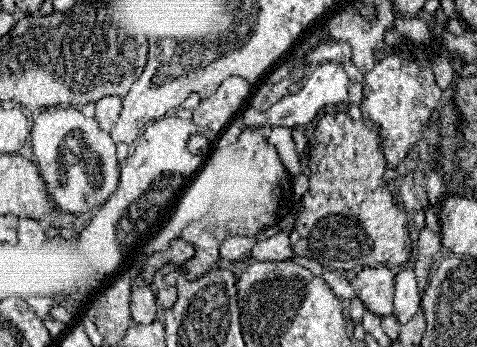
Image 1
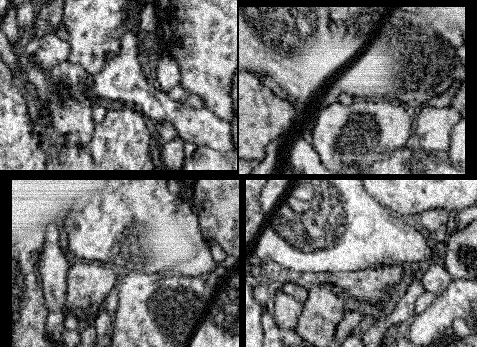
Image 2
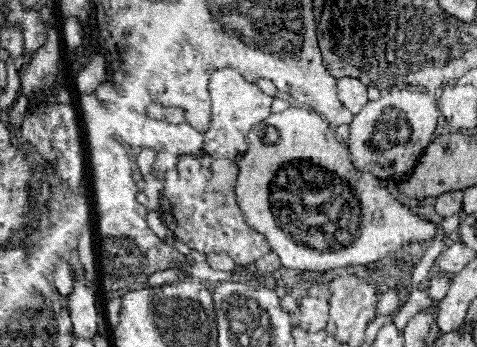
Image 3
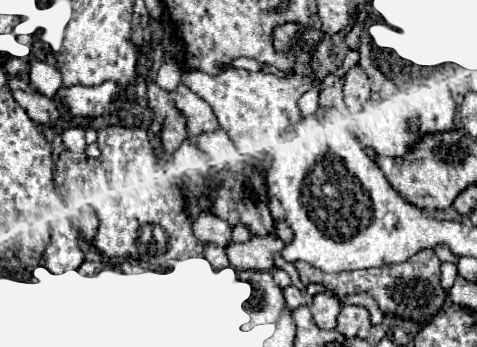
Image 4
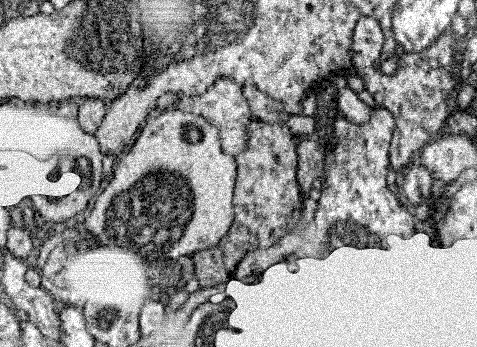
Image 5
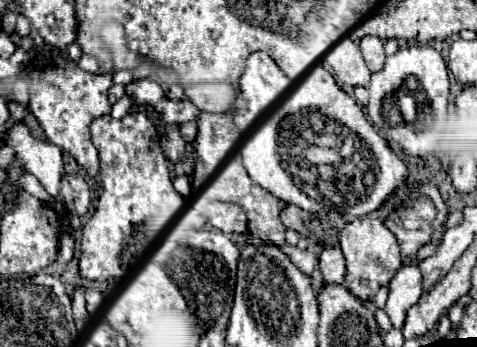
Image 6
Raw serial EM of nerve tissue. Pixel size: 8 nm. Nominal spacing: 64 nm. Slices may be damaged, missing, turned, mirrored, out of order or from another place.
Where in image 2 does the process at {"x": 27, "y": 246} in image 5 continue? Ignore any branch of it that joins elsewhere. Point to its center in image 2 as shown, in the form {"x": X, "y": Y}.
{"x": 433, "y": 219}

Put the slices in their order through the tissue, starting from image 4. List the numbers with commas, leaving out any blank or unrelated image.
4, 2, 3, 1, 6, 5

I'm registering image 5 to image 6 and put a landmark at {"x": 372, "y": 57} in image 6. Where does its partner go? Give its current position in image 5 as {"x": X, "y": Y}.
{"x": 96, "y": 114}

